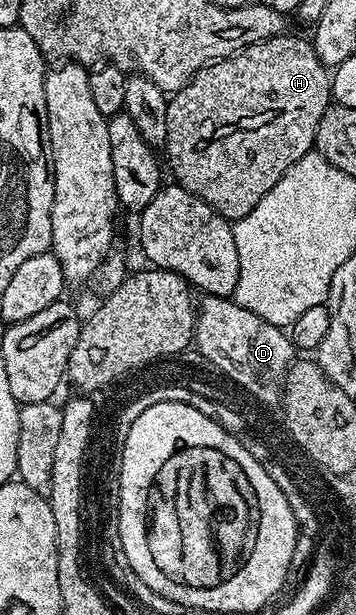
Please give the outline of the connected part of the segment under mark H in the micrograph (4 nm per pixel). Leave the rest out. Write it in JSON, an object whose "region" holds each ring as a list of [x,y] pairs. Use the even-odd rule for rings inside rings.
{"region":[[[288,36],[271,37],[238,51],[232,57],[213,61],[211,65],[206,65],[197,71],[190,79],[190,83],[186,83],[186,87],[182,87],[168,98],[167,168],[168,165],[172,168],[172,173],[176,176],[173,177],[175,184],[181,185],[186,191],[190,191],[194,195],[198,195],[198,199],[202,199],[207,205],[214,207],[214,211],[218,211],[218,215],[222,215],[230,223],[235,223],[238,219],[250,215],[250,211],[254,211],[254,207],[258,207],[258,203],[262,203],[262,199],[271,191],[274,183],[278,183],[278,179],[282,179],[282,175],[286,175],[286,171],[290,171],[290,167],[294,167],[294,163],[298,163],[298,159],[302,159],[307,153],[313,152],[318,123],[322,123],[322,115],[328,110],[328,106],[333,104],[329,66],[324,65],[322,59],[318,59],[311,40],[307,36]]]}

